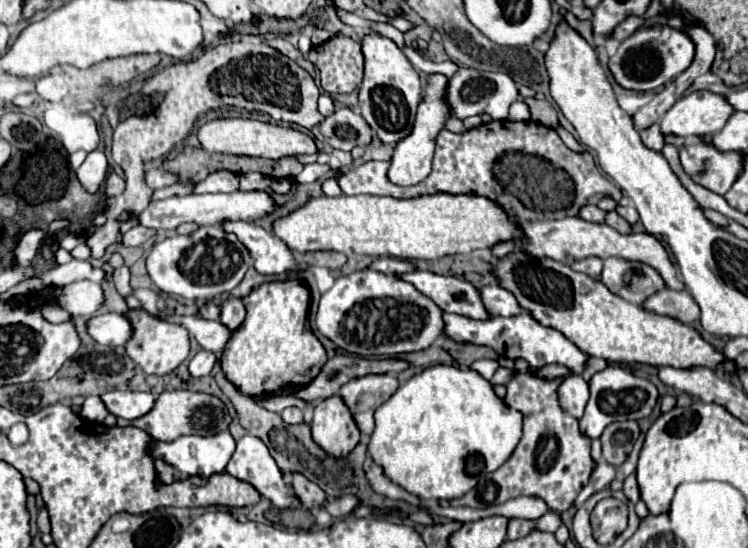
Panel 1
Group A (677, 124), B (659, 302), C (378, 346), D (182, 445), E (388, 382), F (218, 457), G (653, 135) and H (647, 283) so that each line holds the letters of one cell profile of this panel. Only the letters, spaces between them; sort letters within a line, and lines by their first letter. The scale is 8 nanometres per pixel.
A
B
C
D F
E
G
H

